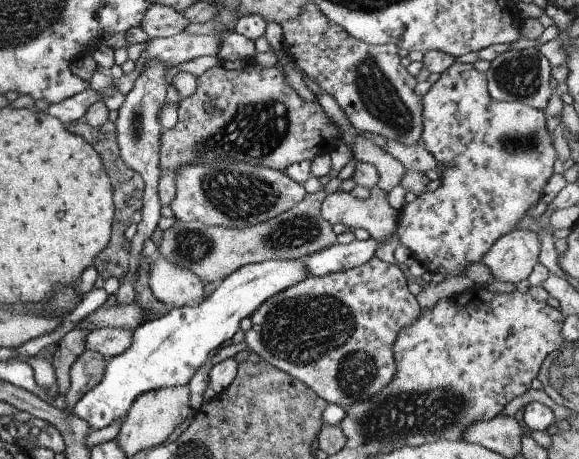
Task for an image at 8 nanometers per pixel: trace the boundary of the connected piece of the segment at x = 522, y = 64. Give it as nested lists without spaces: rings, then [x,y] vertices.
[[[521,49],[521,51],[507,51],[497,55],[489,63],[485,71],[486,91],[489,98],[497,102],[513,102],[518,100],[527,106],[546,111],[546,103],[551,94],[549,89],[551,66],[547,59],[541,55],[539,49]]]

